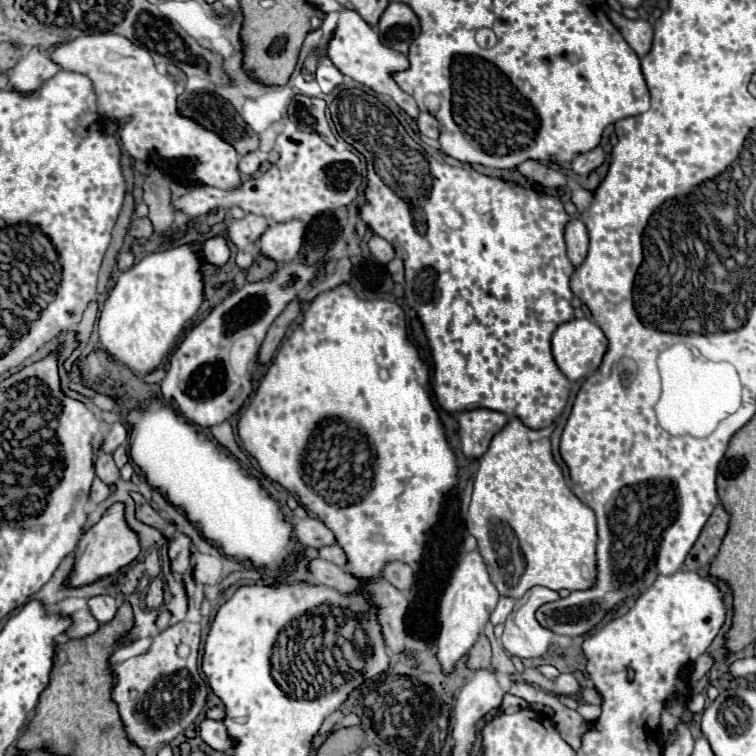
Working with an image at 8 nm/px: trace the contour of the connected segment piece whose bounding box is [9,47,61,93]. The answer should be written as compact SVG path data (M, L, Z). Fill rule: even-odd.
M31 47L29 53L15 65L13 75L9 77L9 87L25 93L35 91L45 79L53 77L59 69L61 67L53 59L49 59L37 47Z

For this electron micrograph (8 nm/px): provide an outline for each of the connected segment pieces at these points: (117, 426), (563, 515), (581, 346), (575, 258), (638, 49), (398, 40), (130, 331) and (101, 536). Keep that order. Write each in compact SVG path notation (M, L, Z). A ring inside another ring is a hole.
M117 421L117 423L111 425L107 437L103 439L101 451L103 451L103 453L113 453L113 451L115 451L119 445L123 445L125 441L127 441L127 425L121 423L121 421Z
M513 417L491 439L487 453L479 459L473 481L473 497L464 518L467 532L477 539L479 553L487 565L489 577L501 595L519 599L529 587L543 585L549 589L589 589L597 575L597 527L595 513L581 503L563 477L563 469L551 453L551 429L529 429Z
M571 319L557 327L551 339L555 363L569 381L589 377L601 365L607 337L589 319Z
M571 219L565 225L565 243L567 243L567 257L571 259L571 263L575 267L581 265L587 255L587 247L589 247L587 229L581 219Z
M611 11L609 13L609 19L615 23L615 27L621 31L623 39L629 43L629 47L639 55L647 55L649 49L651 49L651 43L653 43L653 27L643 21L643 19L625 19L623 15Z
M389 3L377 23L379 39L385 47L391 47L399 53L407 53L413 39L419 35L417 15L405 3Z
M215 235L205 239L199 251L193 251L191 245L179 245L167 251L149 253L129 271L121 273L97 323L103 349L139 375L155 371L171 351L183 325L197 313L205 299L201 265L211 263L215 267L223 267L229 261L229 255L227 239Z
M115 503L97 525L93 525L79 541L77 545L77 575L69 579L69 585L79 587L85 583L93 583L95 579L107 577L117 573L121 567L129 565L139 555L139 539L133 535L133 531L127 527L123 519L123 505Z

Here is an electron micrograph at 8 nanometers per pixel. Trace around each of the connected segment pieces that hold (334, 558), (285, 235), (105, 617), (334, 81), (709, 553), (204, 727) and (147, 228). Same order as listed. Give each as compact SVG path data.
M327 545L327 547L321 547L319 549L319 557L321 559L327 559L339 567L345 567L345 551L341 551L339 545Z
M287 221L287 223L275 223L271 225L261 237L259 237L259 251L261 255L273 259L273 261L291 261L297 257L301 243L303 243L305 225L301 221Z
M97 595L97 597L91 597L87 601L89 605L89 611L91 615L99 621L99 623L107 623L109 619L113 619L113 615L117 613L117 603L111 595Z
M319 65L317 71L315 71L315 81L319 83L319 87L321 87L323 93L329 93L329 91L333 91L337 85L343 83L343 75L341 75L341 71L337 71L337 67L333 67L333 65Z
M717 505L711 513L711 517L707 519L699 539L695 541L695 545L691 547L687 559L685 559L685 567L681 567L683 571L699 571L705 569L717 555L721 539L725 537L725 531L729 527L729 515L725 513L725 509L721 505Z
M203 719L199 725L199 735L211 749L229 751L233 747L233 741L229 739L229 735L225 735L225 725L221 721Z
M143 217L143 219L133 219L129 233L131 233L133 237L151 237L151 235L153 235L151 221L149 221L147 217Z

